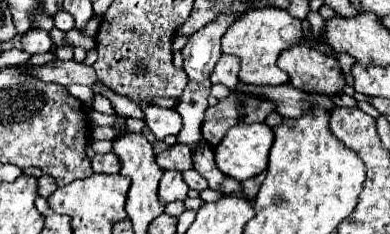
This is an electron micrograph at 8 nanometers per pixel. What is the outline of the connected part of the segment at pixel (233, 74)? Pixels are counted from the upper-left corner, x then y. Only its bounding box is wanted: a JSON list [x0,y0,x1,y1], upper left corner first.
[209,54,241,90]

